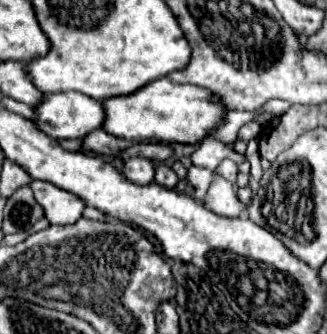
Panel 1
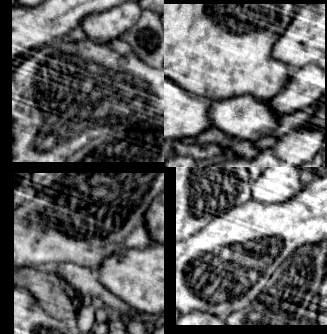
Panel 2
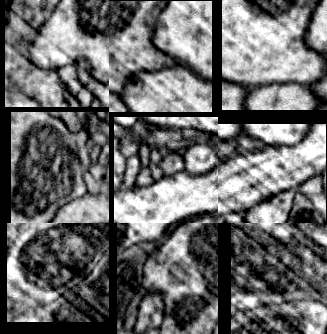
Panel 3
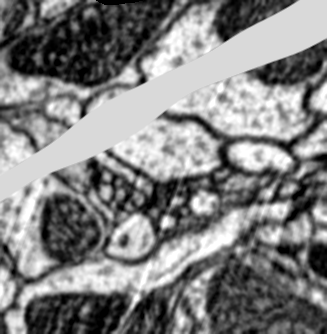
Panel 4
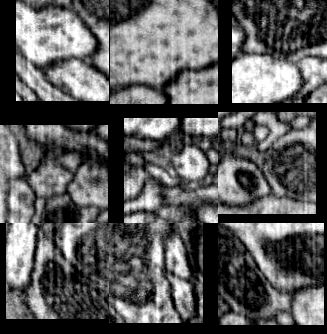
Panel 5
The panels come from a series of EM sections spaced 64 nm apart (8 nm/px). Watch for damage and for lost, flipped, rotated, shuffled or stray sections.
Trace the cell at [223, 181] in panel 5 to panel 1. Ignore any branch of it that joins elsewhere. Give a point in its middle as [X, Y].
[220, 198]

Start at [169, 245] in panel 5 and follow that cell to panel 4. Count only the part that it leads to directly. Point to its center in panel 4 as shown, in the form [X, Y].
[183, 325]

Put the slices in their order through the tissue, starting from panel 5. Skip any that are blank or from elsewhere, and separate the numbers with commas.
5, 4, 2, 1, 3

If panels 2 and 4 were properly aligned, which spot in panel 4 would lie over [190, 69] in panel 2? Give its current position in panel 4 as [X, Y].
[223, 108]

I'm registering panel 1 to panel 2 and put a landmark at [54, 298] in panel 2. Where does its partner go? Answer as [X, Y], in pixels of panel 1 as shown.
[287, 138]

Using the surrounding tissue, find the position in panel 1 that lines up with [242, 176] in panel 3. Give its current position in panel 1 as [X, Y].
[84, 173]

